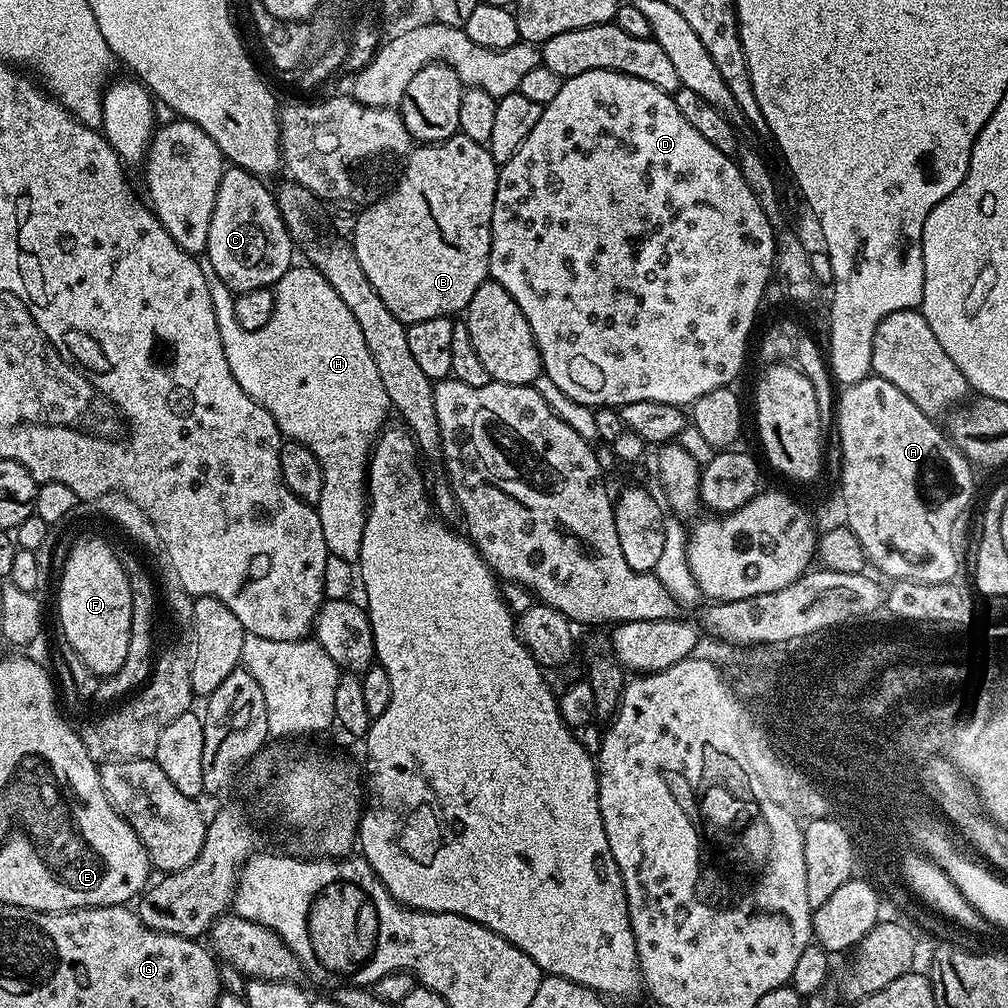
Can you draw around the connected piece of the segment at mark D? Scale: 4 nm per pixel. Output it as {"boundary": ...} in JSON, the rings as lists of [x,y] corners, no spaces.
{"boundary":[[[586,70],[586,74],[578,74],[578,75],[577,75],[577,76],[569,76],[569,77],[567,77],[567,79],[565,79],[565,81],[564,81],[564,85],[563,85],[563,86],[562,86],[562,90],[558,90],[558,95],[557,95],[557,96],[556,96],[556,97],[554,97],[554,99],[553,99],[553,100],[552,100],[552,101],[551,101],[551,102],[550,102],[550,103],[549,103],[549,104],[546,104],[546,105],[543,105],[543,107],[541,107],[541,109],[540,109],[540,117],[539,117],[539,118],[538,118],[538,122],[537,122],[537,123],[536,123],[536,124],[535,124],[535,125],[534,125],[534,130],[530,130],[530,134],[529,134],[529,135],[528,135],[528,137],[527,137],[527,138],[526,138],[526,142],[522,142],[522,146],[518,146],[518,150],[517,150],[517,151],[516,151],[516,153],[515,153],[515,154],[514,154],[514,158],[510,158],[510,162],[506,162],[506,163],[505,163],[505,164],[501,164],[501,165],[499,165],[499,168],[498,168],[498,182],[497,182],[497,183],[496,183],[496,197],[495,197],[495,198],[494,198],[494,214],[493,214],[493,215],[492,215],[492,241],[491,241],[491,242],[490,242],[490,258],[489,258],[489,259],[488,259],[488,274],[489,274],[489,277],[491,277],[491,279],[494,279],[494,280],[496,280],[496,281],[498,281],[498,282],[499,282],[499,284],[500,284],[500,285],[502,285],[502,287],[503,287],[503,288],[504,288],[504,289],[505,289],[505,290],[506,290],[506,294],[510,294],[510,298],[514,298],[514,302],[518,302],[518,310],[522,310],[522,314],[526,314],[526,322],[530,322],[530,330],[531,330],[531,331],[532,331],[532,333],[533,333],[533,334],[534,334],[534,342],[535,342],[535,343],[536,343],[536,345],[537,345],[537,346],[538,346],[538,350],[539,350],[539,351],[540,351],[540,366],[541,366],[541,369],[542,369],[542,372],[543,372],[543,375],[546,375],[546,376],[548,376],[548,377],[549,377],[549,378],[550,378],[550,382],[554,382],[554,386],[558,386],[558,390],[562,390],[562,394],[567,394],[567,395],[568,395],[568,397],[569,397],[569,398],[574,398],[574,402],[582,402],[582,403],[583,403],[583,404],[587,404],[587,405],[588,405],[588,407],[589,407],[589,408],[591,408],[591,409],[593,409],[593,410],[595,410],[595,409],[598,409],[598,408],[602,408],[602,407],[606,407],[606,408],[614,408],[614,409],[619,409],[619,407],[620,407],[620,405],[622,405],[622,404],[629,404],[629,403],[630,403],[630,402],[670,402],[670,406],[691,406],[691,405],[693,405],[693,404],[694,404],[694,403],[695,403],[695,401],[696,401],[696,400],[697,400],[697,399],[698,399],[698,398],[702,398],[702,396],[703,396],[703,395],[704,395],[704,394],[708,394],[708,393],[710,393],[710,392],[711,392],[711,391],[712,391],[712,390],[718,390],[718,388],[719,388],[719,387],[724,387],[724,388],[726,388],[726,387],[729,387],[729,385],[731,385],[731,384],[732,384],[732,383],[733,383],[733,381],[731,381],[731,380],[732,380],[732,379],[734,379],[734,378],[735,378],[735,376],[736,376],[736,375],[738,375],[738,374],[739,374],[739,372],[740,372],[740,371],[742,371],[742,370],[743,370],[743,368],[744,368],[744,355],[746,355],[746,354],[747,354],[747,352],[748,352],[748,335],[750,335],[750,334],[751,334],[751,332],[752,332],[752,327],[754,327],[754,326],[755,326],[755,324],[756,324],[756,311],[758,311],[758,310],[759,310],[759,308],[760,308],[760,236],[764,236],[764,235],[765,235],[765,236],[766,236],[766,237],[767,237],[767,236],[768,236],[768,235],[769,235],[769,232],[770,232],[770,231],[769,231],[769,227],[768,227],[768,224],[767,224],[767,220],[766,220],[766,216],[765,216],[765,214],[764,214],[764,213],[763,213],[763,212],[762,212],[762,209],[761,209],[761,207],[760,207],[760,206],[758,206],[758,199],[757,199],[757,198],[754,198],[754,193],[753,193],[753,191],[752,191],[752,190],[750,190],[750,186],[748,186],[748,185],[747,185],[747,184],[746,184],[746,180],[745,180],[745,179],[744,179],[744,177],[743,177],[743,174],[742,174],[742,170],[741,170],[741,169],[740,169],[740,167],[739,167],[739,165],[738,165],[738,164],[737,164],[737,161],[736,161],[736,160],[735,160],[735,159],[733,159],[733,157],[732,157],[732,156],[727,156],[727,155],[726,155],[726,154],[722,154],[722,150],[717,150],[717,149],[716,149],[716,148],[715,148],[715,146],[714,146],[714,145],[712,145],[712,143],[710,143],[710,142],[706,142],[706,138],[702,138],[702,134],[698,134],[698,130],[694,130],[694,126],[690,126],[690,122],[686,122],[686,118],[682,118],[682,113],[681,113],[681,112],[679,112],[679,110],[678,110],[678,106],[677,106],[677,105],[676,105],[676,101],[675,101],[675,99],[673,99],[673,97],[672,97],[672,96],[671,96],[671,95],[669,95],[669,93],[666,93],[666,92],[663,92],[663,91],[662,91],[662,90],[658,90],[658,86],[650,86],[650,82],[642,82],[642,78],[634,78],[634,77],[633,77],[633,76],[631,76],[631,75],[630,75],[630,74],[622,74],[622,73],[621,73],[621,72],[611,72],[611,71],[610,71],[610,70]]]}

